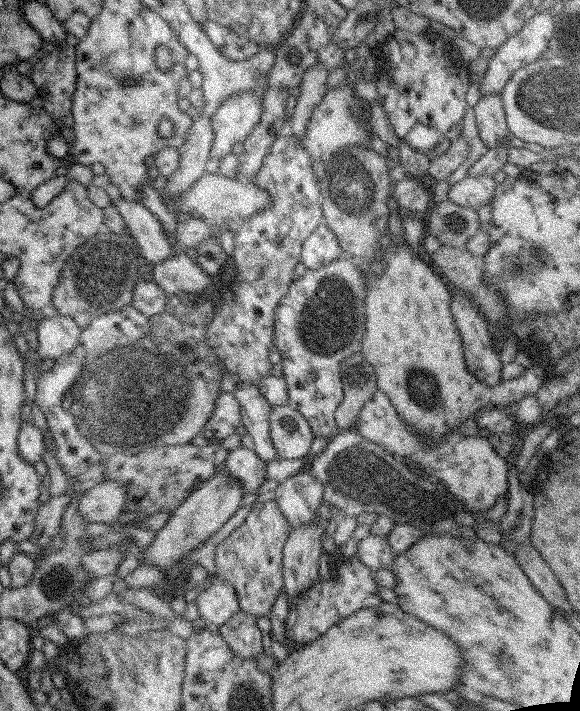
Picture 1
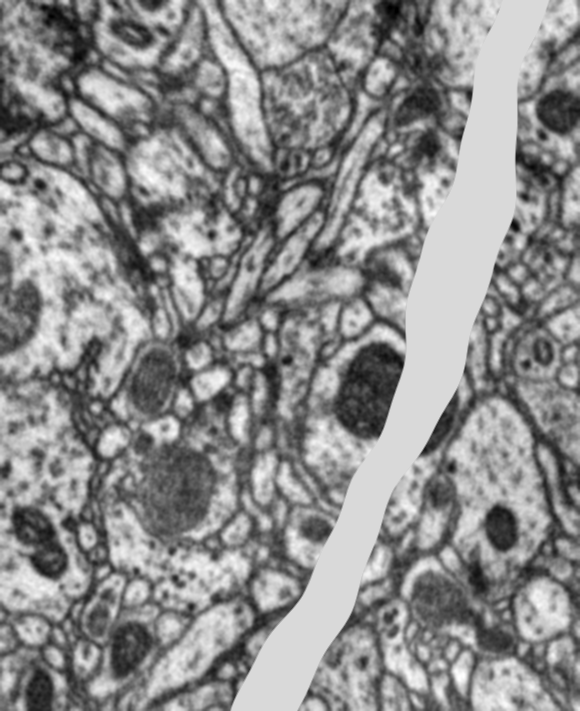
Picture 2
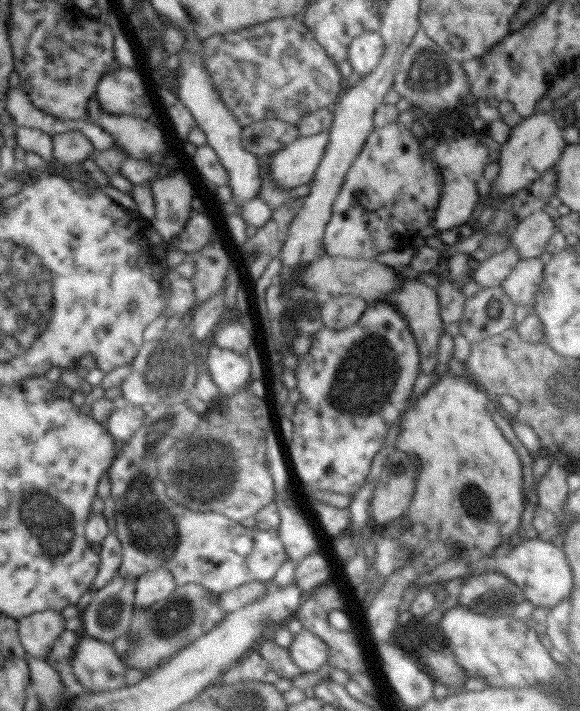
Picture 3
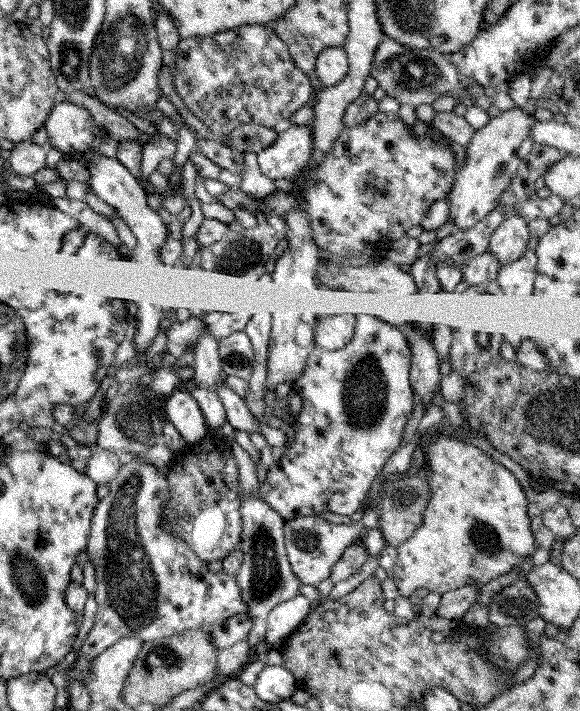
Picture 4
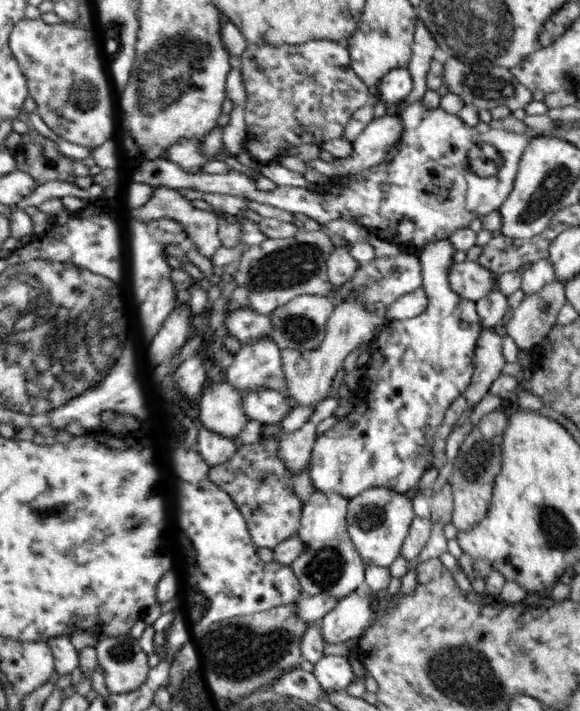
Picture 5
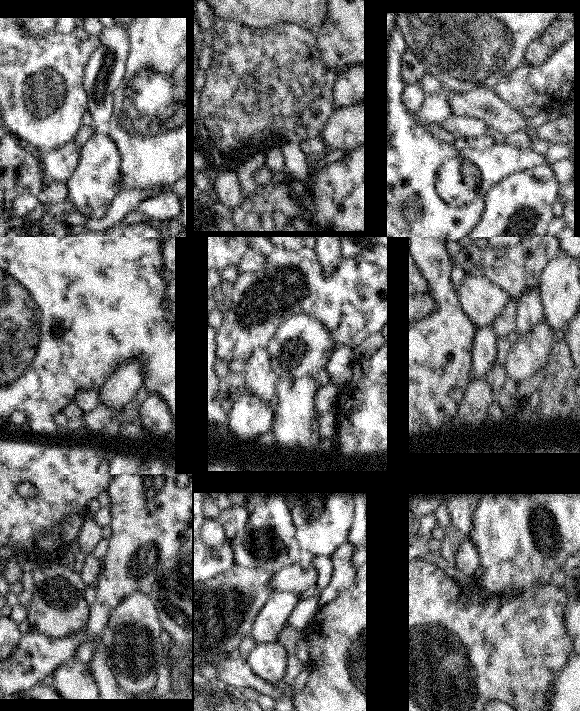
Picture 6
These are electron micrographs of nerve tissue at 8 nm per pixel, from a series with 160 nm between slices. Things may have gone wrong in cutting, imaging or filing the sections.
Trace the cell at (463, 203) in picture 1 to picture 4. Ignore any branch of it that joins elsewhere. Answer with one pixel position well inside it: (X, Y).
(517, 278)

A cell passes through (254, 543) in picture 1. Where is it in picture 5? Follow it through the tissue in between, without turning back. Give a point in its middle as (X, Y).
(446, 668)

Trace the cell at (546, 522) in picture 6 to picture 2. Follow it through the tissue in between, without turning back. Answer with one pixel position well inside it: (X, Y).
(502, 520)

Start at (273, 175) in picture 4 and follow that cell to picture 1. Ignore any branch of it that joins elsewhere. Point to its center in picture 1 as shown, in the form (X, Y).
(238, 115)

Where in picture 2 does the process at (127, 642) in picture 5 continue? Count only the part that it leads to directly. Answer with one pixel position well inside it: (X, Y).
(33, 631)

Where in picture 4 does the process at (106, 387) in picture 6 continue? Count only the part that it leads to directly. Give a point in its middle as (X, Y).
(111, 181)

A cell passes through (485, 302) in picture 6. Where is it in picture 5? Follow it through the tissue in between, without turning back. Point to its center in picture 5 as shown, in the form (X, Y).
(471, 281)

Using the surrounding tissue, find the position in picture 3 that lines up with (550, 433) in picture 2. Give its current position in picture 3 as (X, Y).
(498, 384)

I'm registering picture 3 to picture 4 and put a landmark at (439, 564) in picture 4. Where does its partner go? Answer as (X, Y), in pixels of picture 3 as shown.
(435, 553)

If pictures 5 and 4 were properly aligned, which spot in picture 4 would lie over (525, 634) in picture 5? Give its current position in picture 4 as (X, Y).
(460, 644)

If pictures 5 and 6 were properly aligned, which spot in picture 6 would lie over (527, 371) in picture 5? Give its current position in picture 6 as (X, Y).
(511, 411)

